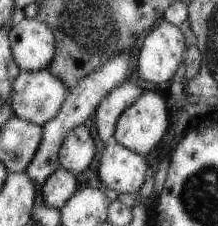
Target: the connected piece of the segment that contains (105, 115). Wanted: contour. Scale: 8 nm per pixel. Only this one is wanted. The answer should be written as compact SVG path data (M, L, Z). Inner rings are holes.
M135 76L129 77L114 88L111 88L94 111L94 126L97 137L104 143L112 138L114 125L119 114L135 101L143 89L135 85Z

